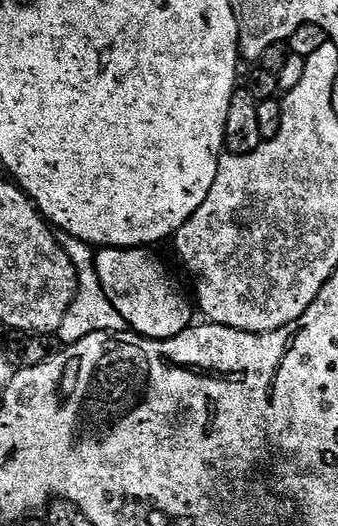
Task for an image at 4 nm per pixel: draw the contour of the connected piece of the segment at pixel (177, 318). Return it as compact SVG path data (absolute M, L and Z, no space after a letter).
M103 247L95 254L96 273L99 274L100 285L103 286L108 301L116 305L116 313L124 317L129 330L143 335L146 339L171 339L191 327L193 319L190 318L196 315L196 311L192 306L191 296L189 299L178 288L178 283L170 276L169 269L152 252L153 250L145 247Z

